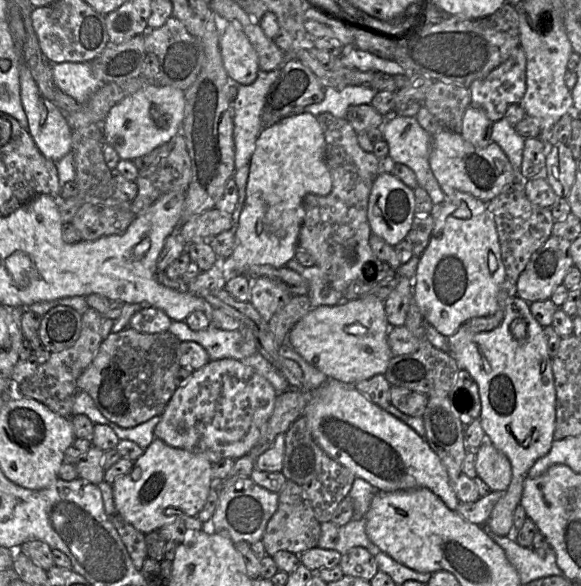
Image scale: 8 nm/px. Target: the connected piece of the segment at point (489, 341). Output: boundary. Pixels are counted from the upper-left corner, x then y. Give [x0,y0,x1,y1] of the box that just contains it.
[448,295,556,537]

